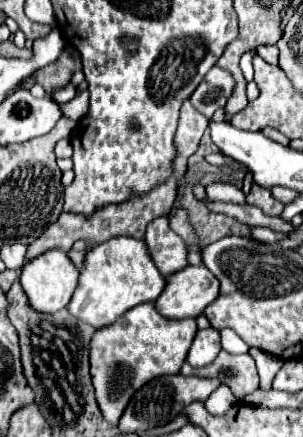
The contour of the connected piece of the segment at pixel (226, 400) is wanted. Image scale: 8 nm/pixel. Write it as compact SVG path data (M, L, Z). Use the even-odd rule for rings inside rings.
M221 385L221 389L215 389L215 393L205 401L205 407L213 415L223 415L235 403L239 403L239 401L233 397L231 389L227 389L227 385Z

